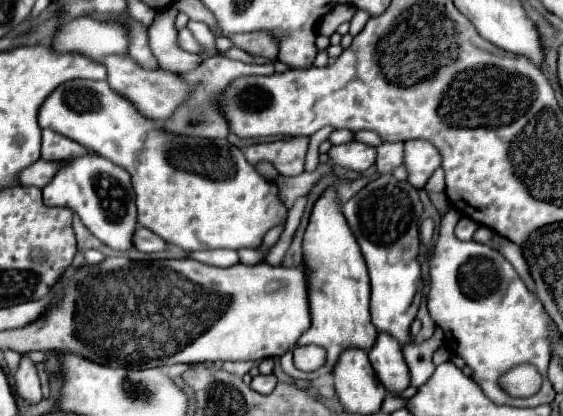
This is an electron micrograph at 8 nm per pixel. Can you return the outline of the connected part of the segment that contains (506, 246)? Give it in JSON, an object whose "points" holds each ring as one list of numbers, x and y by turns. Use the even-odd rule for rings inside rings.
{"points":[[496,233,493,235,491,243,495,249,497,249,513,265,529,290,536,294,535,283,529,274,521,247,499,236]]}

